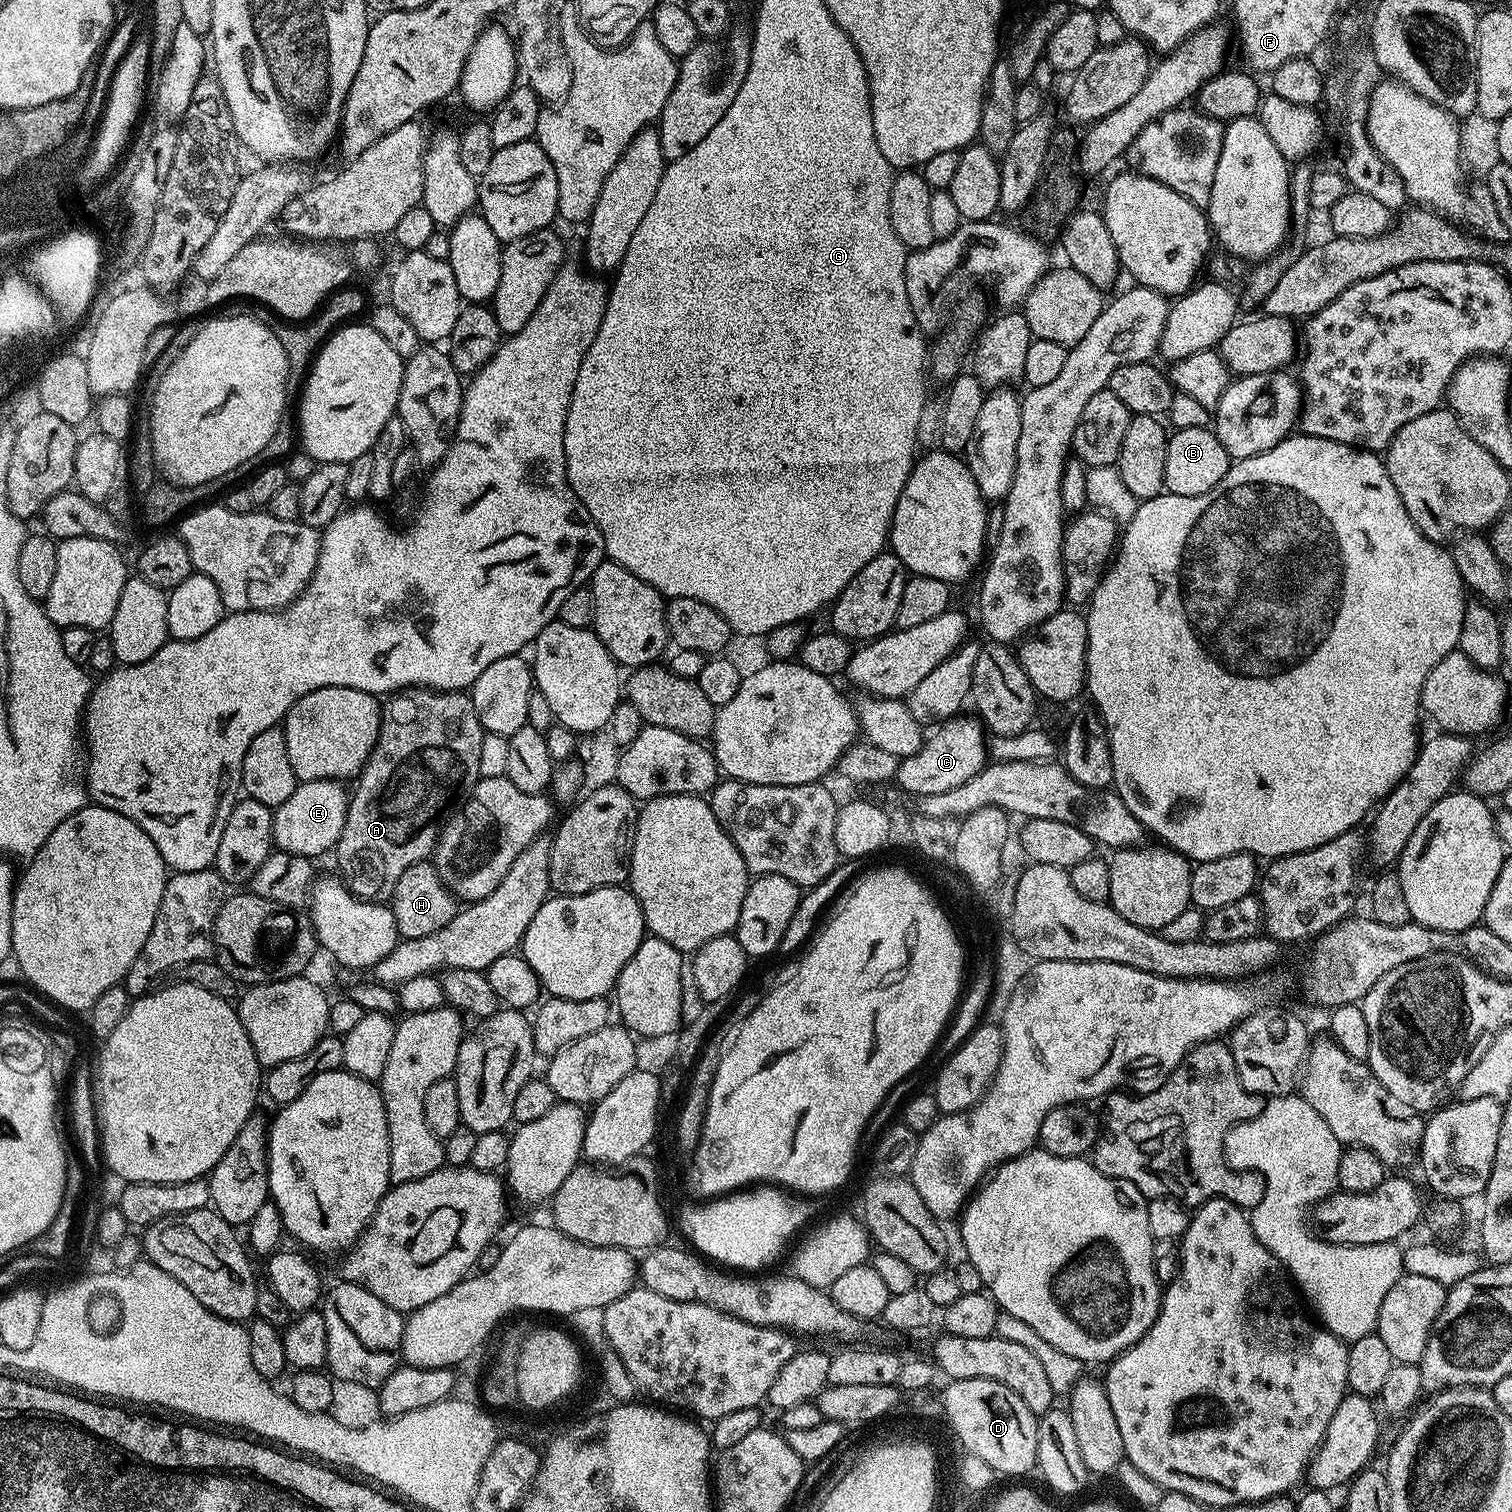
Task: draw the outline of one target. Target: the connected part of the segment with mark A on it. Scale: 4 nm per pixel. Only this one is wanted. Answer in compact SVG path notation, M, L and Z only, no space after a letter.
M405 688L399 692L393 692L383 701L380 709L380 729L376 744L372 747L372 752L368 755L368 761L364 763L358 779L355 781L356 789L353 787L350 792L348 802L348 813L346 822L342 826L342 834L338 838L334 849L336 864L340 867L338 871L339 879L344 881L349 892L353 896L360 897L361 900L373 902L384 902L389 899L402 874L414 866L414 862L429 859L435 853L436 844L440 840L440 834L444 830L444 825L456 815L461 804L472 795L472 787L481 780L480 759L482 758L482 742L485 738L485 730L480 725L478 714L474 710L474 702L467 691L459 690L456 692L437 692L430 688Z

